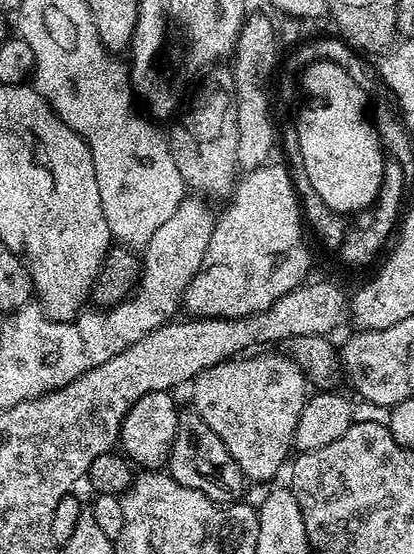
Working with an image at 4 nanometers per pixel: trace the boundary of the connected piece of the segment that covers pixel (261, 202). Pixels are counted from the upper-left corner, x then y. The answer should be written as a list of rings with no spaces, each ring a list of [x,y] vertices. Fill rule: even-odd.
[[[268,164],[246,171],[236,181],[234,191],[223,211],[218,211],[215,227],[209,236],[209,248],[205,248],[205,260],[197,276],[183,293],[182,309],[195,318],[250,318],[269,309],[281,296],[304,285],[308,281],[307,269],[311,266],[311,254],[303,243],[305,223],[301,217],[300,200],[291,183],[286,165]]]

